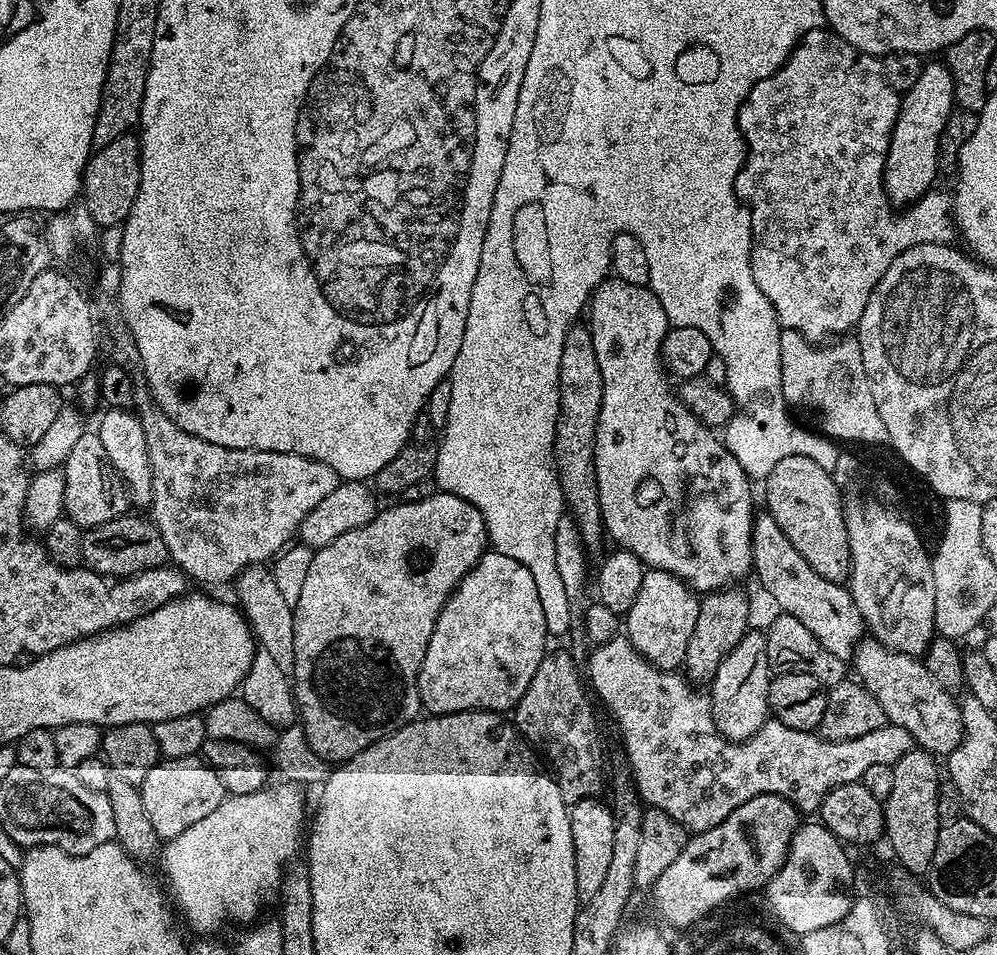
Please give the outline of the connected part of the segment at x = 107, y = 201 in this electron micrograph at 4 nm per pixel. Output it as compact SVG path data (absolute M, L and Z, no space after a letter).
M129 134L114 138L110 146L95 149L88 157L82 181L82 204L99 229L119 227L133 208L140 185L140 138Z

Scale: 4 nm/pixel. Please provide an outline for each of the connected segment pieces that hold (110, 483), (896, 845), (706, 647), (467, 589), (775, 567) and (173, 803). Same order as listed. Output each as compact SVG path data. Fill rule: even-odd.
M86 434L78 438L74 450L62 465L62 471L66 482L64 511L67 519L73 520L81 530L102 526L102 522L110 522L116 516L129 515L128 488L106 458L106 450L95 435Z
M916 746L898 758L898 762L892 765L894 770L894 783L890 794L882 803L884 805L884 831L890 845L896 855L895 863L904 867L903 871L908 874L927 873L934 858L934 846L938 846L938 834L942 827L942 821L938 814L938 790L942 783L942 768L938 765L937 757L931 752L925 752L923 748Z
M740 586L719 588L716 592L707 593L701 599L694 634L690 634L690 643L686 645L686 658L682 668L688 679L697 685L711 682L718 666L722 666L722 658L726 658L726 654L730 654L730 650L742 642L749 630L748 596Z
M485 552L440 612L418 678L421 705L438 716L451 712L511 713L526 694L530 678L538 674L548 640L534 574L506 554Z
M767 514L757 515L752 522L752 567L754 576L760 579L761 586L780 612L798 618L830 654L846 662L853 659L856 645L865 639L866 629L852 593L844 584L830 582L822 578L822 574L810 570L810 562L790 546L790 538L782 534L782 526Z
M199 755L161 759L138 787L146 805L146 814L150 817L150 826L154 826L157 837L164 842L190 830L190 826L206 818L206 814L218 810L226 798L222 778Z

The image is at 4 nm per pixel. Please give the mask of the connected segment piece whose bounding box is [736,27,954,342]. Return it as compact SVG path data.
M827 27L810 30L797 42L788 60L770 78L758 82L746 94L740 107L737 126L744 136L746 155L744 164L736 179L736 196L740 203L747 207L752 223L752 269L754 282L758 282L758 290L766 294L770 306L774 306L776 317L780 320L781 329L798 330L807 340L824 342L829 338L840 338L851 333L860 323L862 312L866 310L866 302L870 302L870 294L874 294L874 286L886 274L890 262L898 258L910 246L919 244L952 244L954 240L954 213L952 211L953 197L939 190L927 192L920 200L907 205L903 210L897 210L884 192L884 159L890 146L890 138L894 126L898 122L901 93L895 92L886 82L884 61L879 56L871 56L838 38L836 33Z

